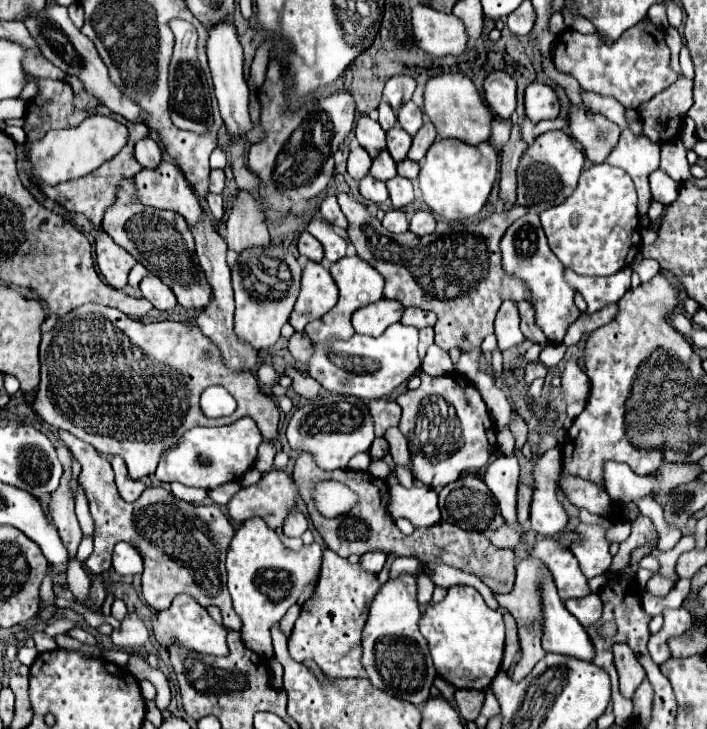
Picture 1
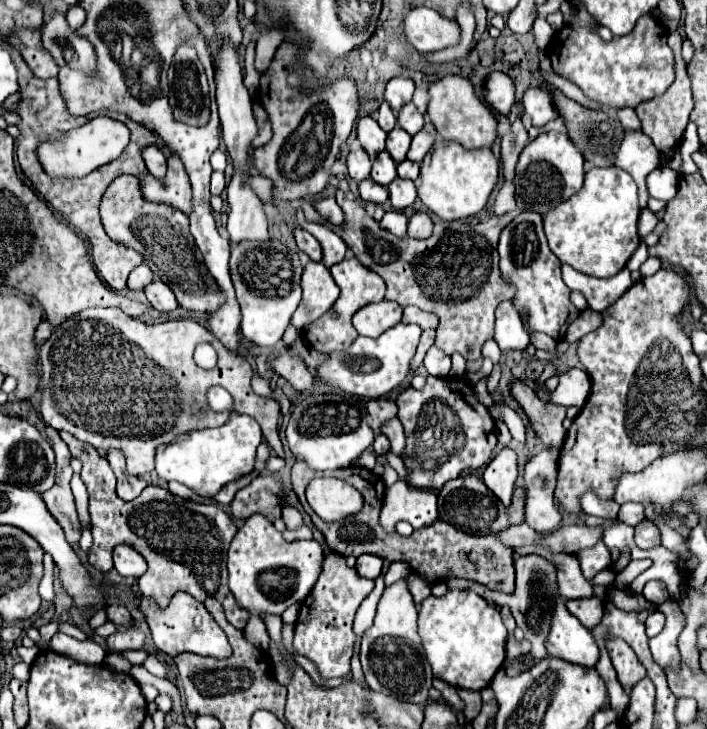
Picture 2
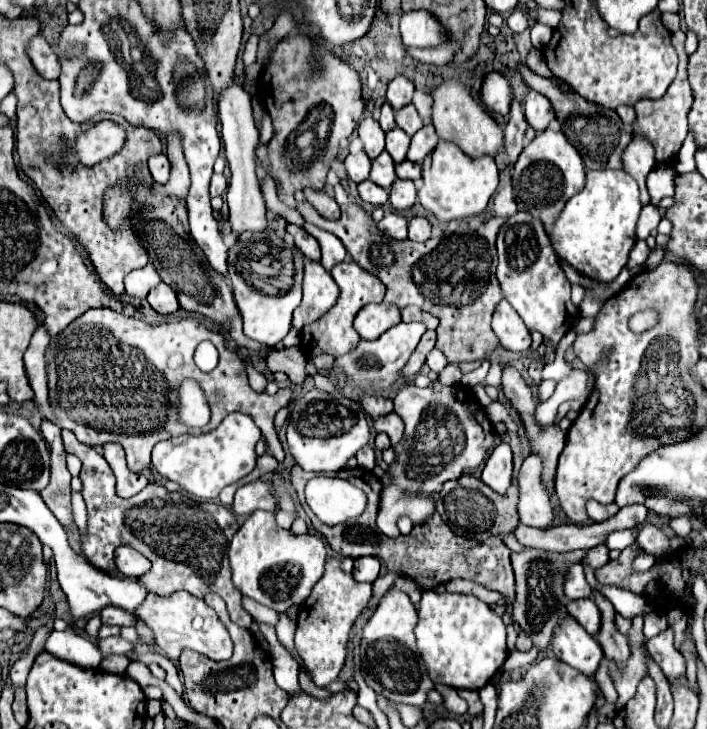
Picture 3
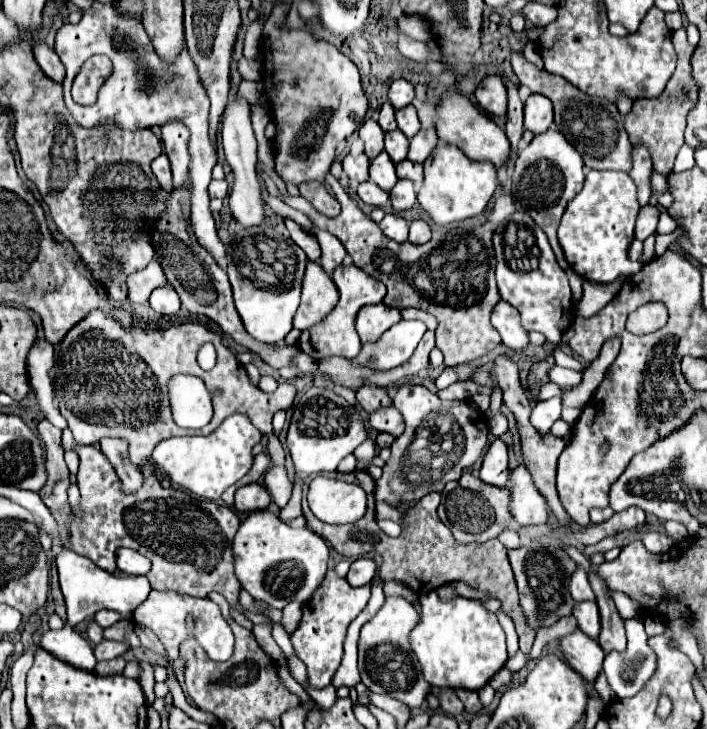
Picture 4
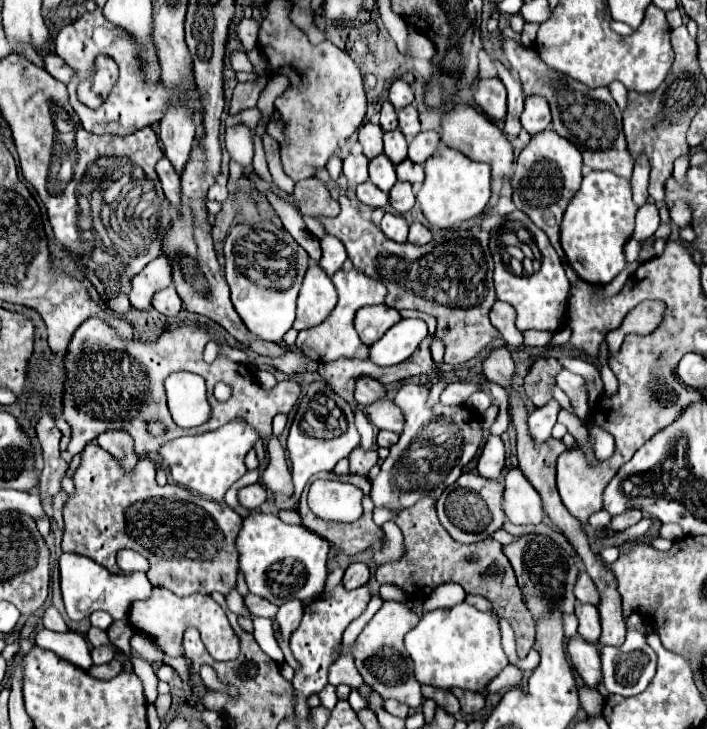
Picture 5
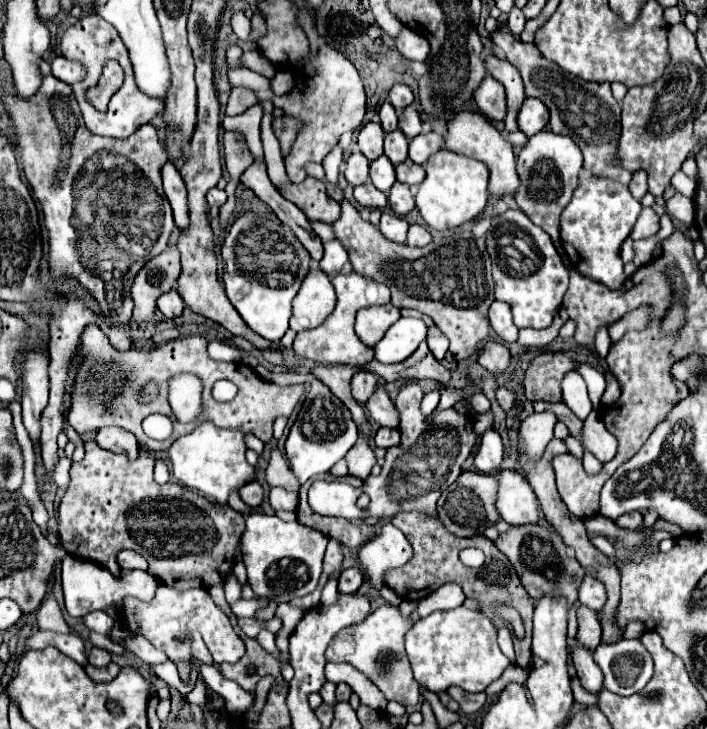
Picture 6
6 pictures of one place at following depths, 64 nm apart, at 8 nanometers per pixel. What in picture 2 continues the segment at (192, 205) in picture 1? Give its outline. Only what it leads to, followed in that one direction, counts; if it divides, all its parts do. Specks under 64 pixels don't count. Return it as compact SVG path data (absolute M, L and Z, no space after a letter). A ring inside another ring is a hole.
M176 154L168 158L168 170L164 178L152 178L152 174L142 178L142 196L148 202L178 208L186 216L192 214L190 180Z

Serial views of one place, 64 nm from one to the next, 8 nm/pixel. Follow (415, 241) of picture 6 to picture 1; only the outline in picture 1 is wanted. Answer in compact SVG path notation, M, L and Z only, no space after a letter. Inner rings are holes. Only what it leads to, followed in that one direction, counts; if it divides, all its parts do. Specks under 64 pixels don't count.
M418 210L412 220L410 220L410 232L414 232L416 236L424 236L424 234L432 234L436 230L436 220L430 212L426 210Z

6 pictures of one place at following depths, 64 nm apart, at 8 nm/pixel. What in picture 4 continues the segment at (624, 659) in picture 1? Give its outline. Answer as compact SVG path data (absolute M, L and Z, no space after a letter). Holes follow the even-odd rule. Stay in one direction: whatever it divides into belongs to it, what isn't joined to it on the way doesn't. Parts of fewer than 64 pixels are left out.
M590 570L590 584L596 594L596 604L600 608L600 622L602 632L598 636L598 644L604 652L624 652L626 650L626 634L624 634L624 620L620 618L610 594L608 586L596 576L596 570Z

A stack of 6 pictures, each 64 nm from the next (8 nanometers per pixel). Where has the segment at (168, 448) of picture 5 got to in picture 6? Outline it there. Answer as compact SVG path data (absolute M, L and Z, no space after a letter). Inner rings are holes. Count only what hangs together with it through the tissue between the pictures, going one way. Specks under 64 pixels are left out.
M200 424L192 434L180 436L168 448L168 458L172 464L174 478L206 498L212 498L216 504L226 504L228 494L232 488L240 488L252 480L254 468L246 462L246 442L244 432L238 430L222 430L214 424Z

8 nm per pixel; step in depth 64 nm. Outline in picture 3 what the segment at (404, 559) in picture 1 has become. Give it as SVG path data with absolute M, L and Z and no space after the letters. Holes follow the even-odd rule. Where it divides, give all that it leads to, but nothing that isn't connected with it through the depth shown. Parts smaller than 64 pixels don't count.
M390 570L388 574L380 576L380 578L374 582L374 596L376 596L376 600L382 598L382 594L394 584L396 578L400 578L400 572L398 572L398 570Z

